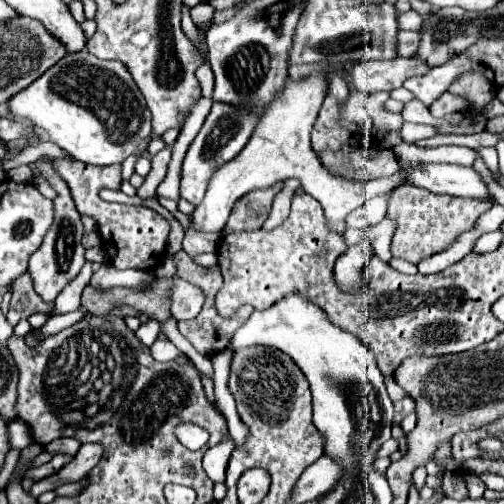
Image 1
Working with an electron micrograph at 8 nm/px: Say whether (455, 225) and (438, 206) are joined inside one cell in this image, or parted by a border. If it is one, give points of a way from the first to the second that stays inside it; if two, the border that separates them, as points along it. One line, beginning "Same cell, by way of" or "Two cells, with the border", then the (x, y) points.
Same cell, by way of (445, 216)

